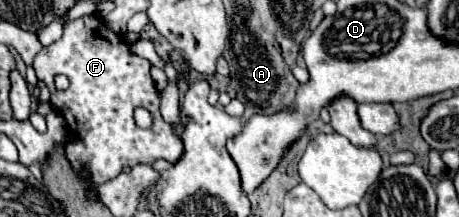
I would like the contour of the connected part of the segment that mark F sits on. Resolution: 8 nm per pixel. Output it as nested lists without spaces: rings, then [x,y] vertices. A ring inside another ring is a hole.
[[[81,16],[65,22],[63,36],[35,56],[33,68],[51,92],[51,106],[59,110],[69,130],[73,130],[75,140],[65,144],[65,156],[79,176],[103,184],[115,178],[123,166],[151,164],[159,158],[177,162],[181,158],[183,142],[159,114],[159,92],[149,72],[151,62],[133,54],[131,44],[111,32],[101,18]],[[97,28],[105,28],[105,34]],[[55,74],[69,78],[71,84],[65,92],[55,90]],[[137,106],[153,114],[151,128],[143,130],[135,124],[133,110]]]

